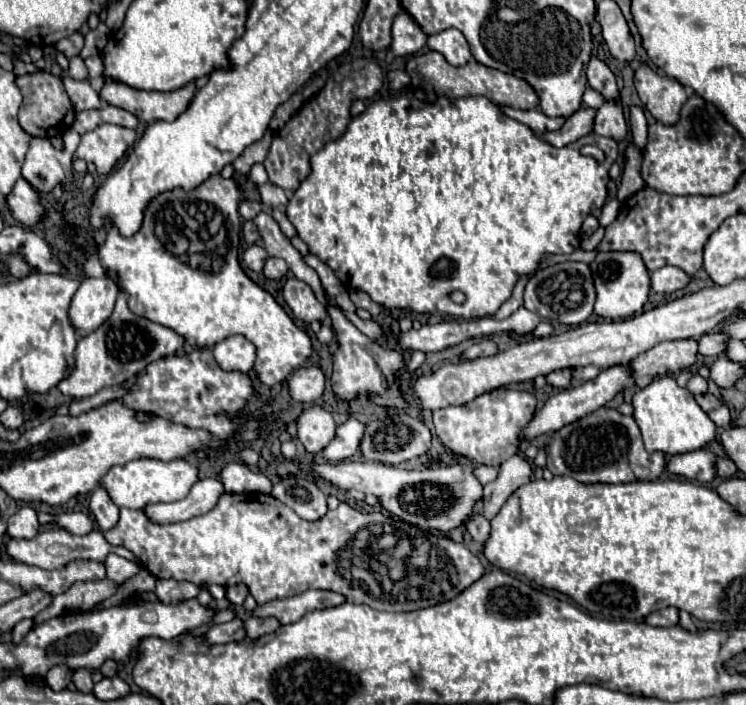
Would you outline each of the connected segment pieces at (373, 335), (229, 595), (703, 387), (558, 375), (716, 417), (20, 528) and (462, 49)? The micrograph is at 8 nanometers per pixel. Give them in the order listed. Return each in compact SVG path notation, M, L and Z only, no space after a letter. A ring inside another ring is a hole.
M342 311L344 313L344 317L356 327L356 329L360 329L364 335L368 335L370 339L380 339L382 337L382 327L376 323L376 321L364 321L364 319L360 319L356 313L348 313L348 311Z
M234 585L234 587L228 587L226 589L226 599L232 603L232 605L242 605L244 599L248 595L248 589L244 585Z
M694 375L690 381L688 381L688 391L690 393L706 393L708 391L708 379L700 377L700 375Z
M562 369L562 371L550 373L546 379L548 379L548 383L550 383L552 387L566 389L566 387L570 387L570 383L572 383L572 373L570 373L570 369Z
M724 405L714 409L714 411L710 411L708 417L716 423L716 427L726 427L726 421L730 421L730 413L728 413L728 409Z
M28 505L20 507L14 517L8 521L8 535L12 539L32 539L40 531L40 523L36 519L36 511Z
M446 29L428 37L428 49L438 51L450 65L466 65L470 61L470 49L464 35L458 29Z

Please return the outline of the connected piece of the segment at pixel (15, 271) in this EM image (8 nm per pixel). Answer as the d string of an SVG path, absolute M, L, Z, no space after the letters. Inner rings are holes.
M14 255L8 257L8 267L10 267L10 273L12 273L14 277L24 277L24 275L28 275L28 273L32 271L24 259L14 257Z

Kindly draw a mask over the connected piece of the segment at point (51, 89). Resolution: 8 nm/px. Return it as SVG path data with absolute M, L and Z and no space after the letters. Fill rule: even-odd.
M46 71L34 73L34 75L22 75L22 77L18 77L18 87L24 95L18 119L20 119L20 127L28 135L32 135L32 137L58 137L58 135L64 135L72 127L76 111L66 95L66 89L64 89L64 83L60 77L46 73Z

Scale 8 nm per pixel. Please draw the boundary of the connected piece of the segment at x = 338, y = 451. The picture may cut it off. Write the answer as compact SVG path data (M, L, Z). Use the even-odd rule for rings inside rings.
M350 417L346 423L342 423L336 431L334 441L324 449L324 457L328 461L344 461L358 453L358 445L362 443L362 433L366 425Z

